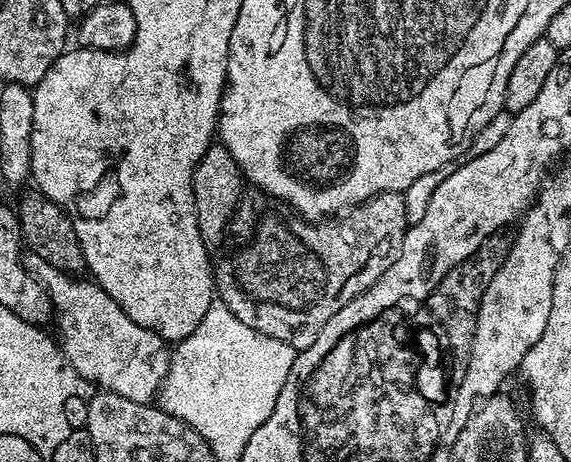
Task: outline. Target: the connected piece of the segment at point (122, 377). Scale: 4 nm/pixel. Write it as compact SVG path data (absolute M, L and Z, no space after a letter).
M31 252L25 253L23 260L29 274L44 285L50 296L60 350L74 364L74 372L78 372L80 379L93 382L101 391L126 396L126 400L151 403L166 380L169 343L161 335L142 328L142 324L134 324L112 295L95 281L76 282L80 280L46 264L42 256Z

